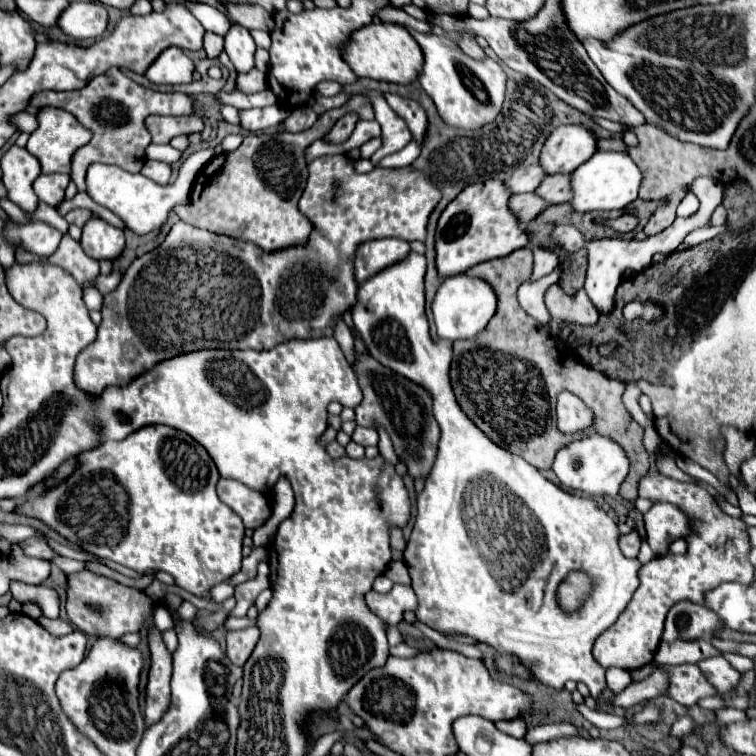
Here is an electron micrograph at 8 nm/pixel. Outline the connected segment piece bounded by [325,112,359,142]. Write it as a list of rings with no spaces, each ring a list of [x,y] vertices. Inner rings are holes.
[[[355,112],[345,114],[341,120],[337,120],[337,124],[331,128],[331,132],[325,136],[325,140],[329,140],[329,142],[345,142],[351,136],[357,122],[359,122],[359,116]]]

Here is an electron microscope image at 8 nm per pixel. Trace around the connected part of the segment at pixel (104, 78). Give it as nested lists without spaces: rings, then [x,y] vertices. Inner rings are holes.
[[[111,68],[109,72],[93,78],[85,88],[73,90],[73,92],[51,92],[43,90],[31,98],[31,106],[53,106],[71,112],[85,128],[93,132],[93,138],[89,144],[81,146],[77,154],[73,156],[73,170],[71,178],[77,184],[79,192],[85,192],[85,172],[91,164],[115,164],[127,172],[139,172],[141,164],[145,162],[145,148],[151,142],[151,134],[145,130],[143,120],[151,114],[159,116],[185,116],[193,112],[191,98],[179,92],[173,94],[161,94],[153,92],[149,88],[143,88],[129,80],[125,74],[121,74],[119,68]]]

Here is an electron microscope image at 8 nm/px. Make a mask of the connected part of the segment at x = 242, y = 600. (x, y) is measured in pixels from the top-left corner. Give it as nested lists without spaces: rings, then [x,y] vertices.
[[[259,562],[259,574],[255,580],[249,580],[245,584],[235,586],[235,598],[237,598],[237,606],[229,612],[229,616],[239,616],[243,618],[247,614],[247,610],[253,606],[255,598],[259,596],[261,590],[269,588],[269,566],[267,562]]]

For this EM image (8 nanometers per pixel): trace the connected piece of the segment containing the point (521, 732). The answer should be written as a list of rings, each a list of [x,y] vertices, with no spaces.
[[[517,718],[517,720],[501,720],[501,722],[495,722],[497,730],[501,730],[503,734],[509,734],[513,738],[523,738],[525,736],[525,720],[523,718]]]

